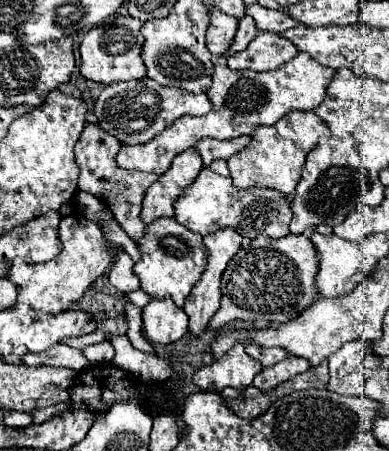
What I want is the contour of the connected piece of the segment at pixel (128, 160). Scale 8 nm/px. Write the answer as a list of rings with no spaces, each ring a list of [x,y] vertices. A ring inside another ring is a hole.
[[[299,53],[295,59],[273,71],[251,71],[251,69],[229,69],[225,63],[215,65],[213,83],[207,97],[213,101],[213,109],[205,117],[179,117],[167,131],[161,131],[151,143],[127,147],[123,145],[117,163],[123,169],[137,169],[161,175],[171,165],[173,157],[195,145],[201,137],[231,139],[251,135],[259,125],[273,125],[289,111],[313,111],[325,99],[327,85],[333,81],[335,71],[315,63],[307,53]]]

